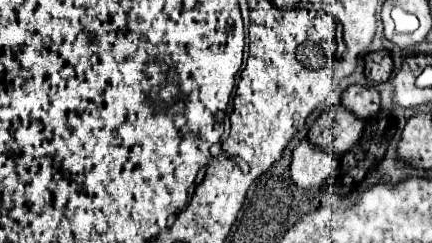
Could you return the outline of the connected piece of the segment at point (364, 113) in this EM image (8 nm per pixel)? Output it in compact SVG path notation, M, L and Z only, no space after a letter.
M349 85L341 95L341 105L365 119L379 111L379 93L375 87Z

